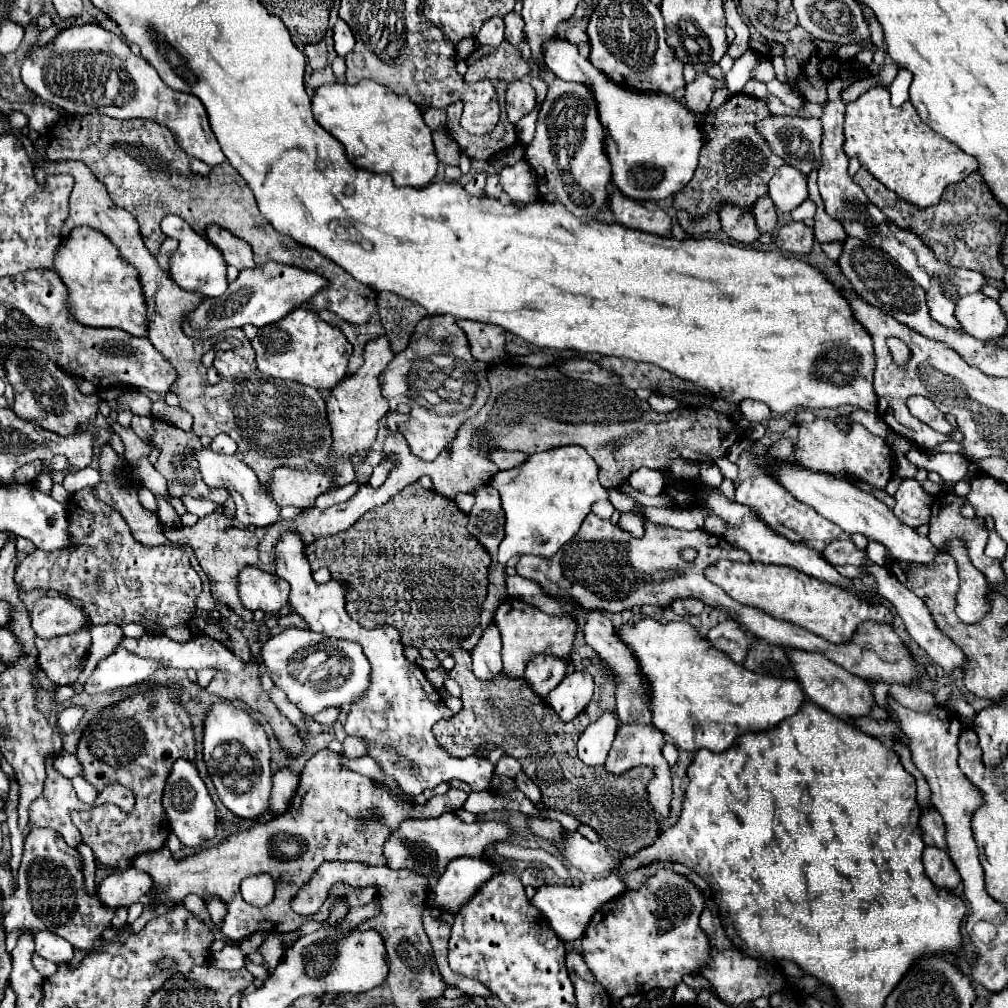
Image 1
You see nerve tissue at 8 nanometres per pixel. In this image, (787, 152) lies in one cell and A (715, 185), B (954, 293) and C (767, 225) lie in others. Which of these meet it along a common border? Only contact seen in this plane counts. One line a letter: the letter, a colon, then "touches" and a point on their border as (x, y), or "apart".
A: touches (767, 140)
B: touches (821, 141)
C: apart

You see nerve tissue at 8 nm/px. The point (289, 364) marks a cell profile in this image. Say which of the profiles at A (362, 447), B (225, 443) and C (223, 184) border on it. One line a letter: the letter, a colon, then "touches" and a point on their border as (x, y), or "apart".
A: touches (340, 382)
B: apart
C: touches (311, 310)

